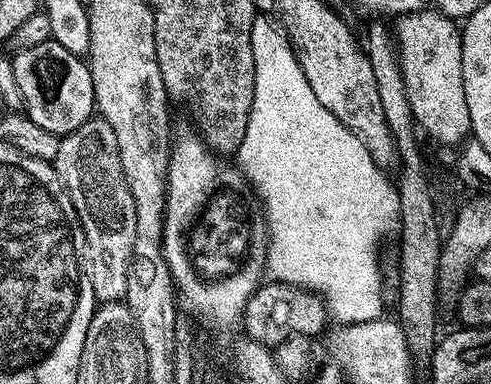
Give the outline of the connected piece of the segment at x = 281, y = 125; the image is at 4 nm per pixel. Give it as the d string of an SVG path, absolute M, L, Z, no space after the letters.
M266 17L255 18L252 29L252 57L254 58L254 96L252 97L252 109L248 117L248 129L244 133L244 141L237 149L236 163L247 182L258 193L258 198L262 200L262 206L266 212L266 228L270 230L270 245L268 247L268 257L266 258L267 272L277 282L291 283L297 287L304 287L307 291L315 291L326 300L327 310L331 316L334 315L342 322L342 325L352 323L367 323L370 319L379 318L382 311L382 273L378 269L378 242L385 235L390 226L395 226L399 218L398 213L398 188L392 182L383 168L372 161L372 153L360 145L360 137L356 137L324 105L320 105L320 100L316 93L312 93L312 85L308 85L308 77L304 77L304 69L300 69L298 59L294 55L294 49L290 45L290 40L277 26L274 27L266 20Z

